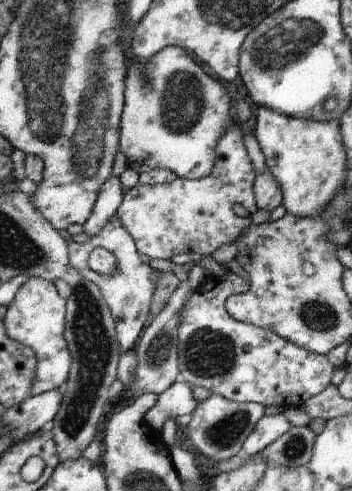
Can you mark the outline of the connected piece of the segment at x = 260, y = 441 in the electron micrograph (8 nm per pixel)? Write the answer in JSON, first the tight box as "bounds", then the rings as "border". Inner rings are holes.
{"bounds":[242,415,291,455],"border":[[[264,415],[250,433],[250,436],[243,442],[242,453],[245,455],[256,455],[264,450],[269,444],[278,440],[279,436],[286,434],[290,430],[291,424],[283,415]]]}

